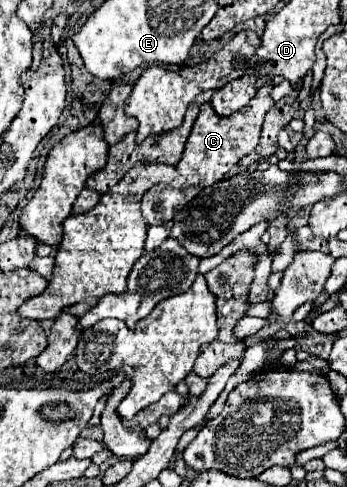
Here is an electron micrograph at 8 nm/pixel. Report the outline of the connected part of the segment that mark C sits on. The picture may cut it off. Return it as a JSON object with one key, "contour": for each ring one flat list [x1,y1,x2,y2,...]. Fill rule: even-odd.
{"contour":[[266,84,258,88,256,96,238,112,232,116,218,116,210,102,200,104,200,114,192,126,192,132,188,136,184,154,180,162,176,164,176,170,180,176,172,184,154,184,142,198,142,214,148,224,168,224,178,210,182,210,204,186,214,184,216,180,222,180,226,172,238,164,238,160,246,154,250,154,260,138,260,128,262,128,262,118,274,104,270,100,272,86]]}

